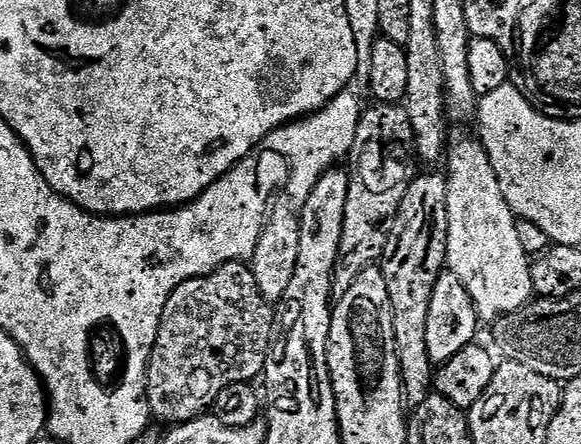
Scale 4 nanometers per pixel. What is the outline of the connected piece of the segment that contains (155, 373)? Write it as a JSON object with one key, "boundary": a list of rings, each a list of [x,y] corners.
{"boundary":[[[240,264],[225,265],[208,277],[183,283],[167,299],[158,338],[147,357],[147,398],[154,422],[176,427],[197,421],[214,408],[221,392],[262,376],[275,317],[272,312],[265,313],[266,302],[252,284],[241,278],[241,269]]]}

